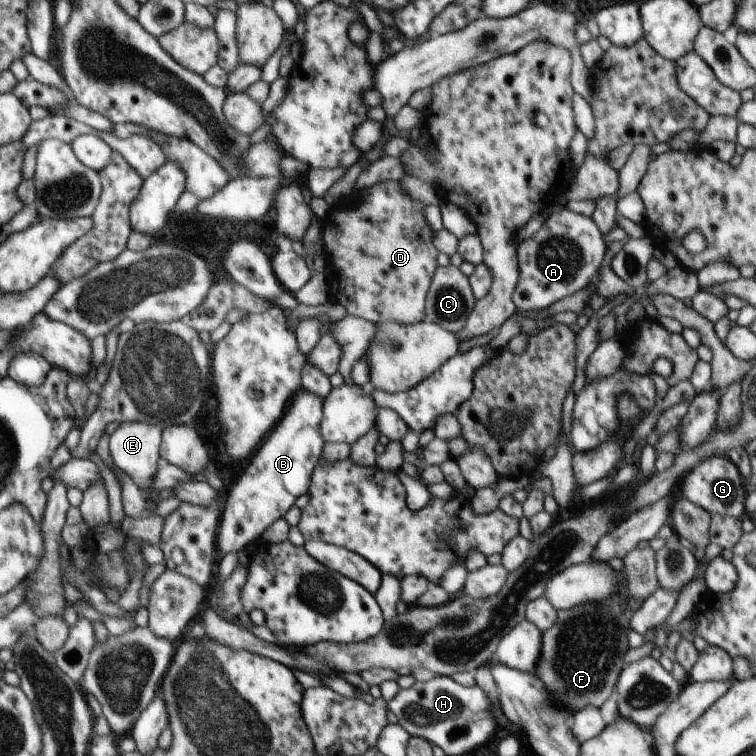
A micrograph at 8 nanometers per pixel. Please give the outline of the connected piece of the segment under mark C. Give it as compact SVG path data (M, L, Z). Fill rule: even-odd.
M438 266L425 301L425 321L456 334L463 330L475 302L469 278L459 268Z

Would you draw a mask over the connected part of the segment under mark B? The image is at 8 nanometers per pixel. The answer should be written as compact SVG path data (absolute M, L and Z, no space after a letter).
M301 390L290 400L284 416L256 448L254 457L238 482L224 493L217 534L218 558L223 558L228 553L237 553L242 549L247 550L249 547L253 547L253 543L261 539L263 532L292 508L299 496L309 492L311 476L321 458L322 447L325 443L324 437L321 435L322 419L323 402L310 391Z

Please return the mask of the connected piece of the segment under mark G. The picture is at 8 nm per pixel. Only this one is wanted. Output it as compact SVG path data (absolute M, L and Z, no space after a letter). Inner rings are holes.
M713 455L703 459L681 479L679 485L682 494L689 502L704 508L711 516L732 516L742 521L747 517L745 500L748 493L745 489L744 478L726 455Z

